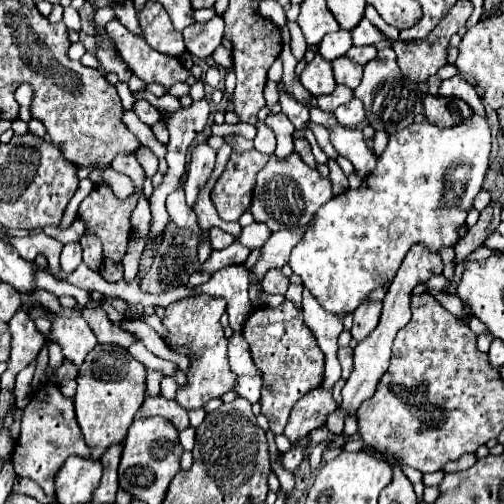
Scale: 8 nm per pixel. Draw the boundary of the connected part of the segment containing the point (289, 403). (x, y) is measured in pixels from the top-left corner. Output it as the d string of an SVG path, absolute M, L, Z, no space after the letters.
M285 300L279 308L253 310L243 326L243 338L247 340L253 360L263 374L261 412L269 418L271 432L281 434L289 422L293 406L323 382L325 354L311 330L305 326L303 310L291 300Z

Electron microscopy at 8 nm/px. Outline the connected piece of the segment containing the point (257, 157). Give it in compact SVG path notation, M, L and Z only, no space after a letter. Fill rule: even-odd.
M251 150L247 154L231 154L225 172L211 192L211 200L223 220L235 222L243 210L251 204L251 190L255 184L255 174L265 166L267 156Z

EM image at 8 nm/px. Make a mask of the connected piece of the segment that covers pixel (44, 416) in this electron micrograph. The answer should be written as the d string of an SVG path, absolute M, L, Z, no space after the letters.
M47 382L41 390L37 390L31 398L31 402L23 410L21 418L21 434L13 450L13 464L17 476L27 476L35 480L47 496L55 494L53 488L53 476L59 470L59 466L67 460L67 456L85 456L89 458L89 446L85 444L85 438L81 434L81 428L75 418L73 400L65 398L57 384Z

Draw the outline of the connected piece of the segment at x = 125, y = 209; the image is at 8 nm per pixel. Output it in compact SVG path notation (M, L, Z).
M99 182L91 190L91 194L79 204L79 218L85 222L85 230L93 232L101 240L101 244L103 244L103 258L113 260L113 262L121 262L121 258L125 256L127 244L129 244L131 236L133 236L133 228L129 224L129 218L131 218L131 198L119 200L105 182Z

